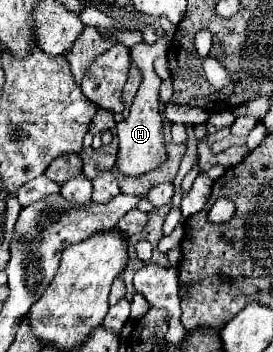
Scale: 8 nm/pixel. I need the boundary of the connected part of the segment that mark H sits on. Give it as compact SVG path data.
M161 36L155 44L139 42L133 48L129 48L131 64L135 64L135 68L139 68L139 72L141 72L141 86L137 90L129 116L125 120L117 122L113 128L119 138L117 168L129 176L145 174L145 172L157 168L165 160L165 142L163 142L163 132L161 132L163 116L161 116L161 102L159 102L159 86L161 86L162 80L153 70L153 60L157 56L163 56L167 52L167 48L169 48L167 36Z

